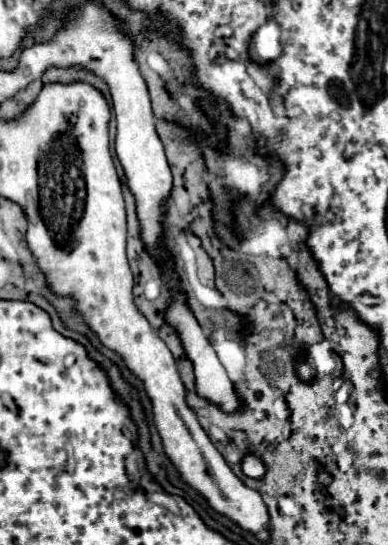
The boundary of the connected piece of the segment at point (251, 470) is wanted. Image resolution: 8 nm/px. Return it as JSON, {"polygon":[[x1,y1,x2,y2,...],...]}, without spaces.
{"polygon":[[247,453,241,461,241,467,243,467,243,473,251,479,263,479,263,475,267,473,267,465,257,453]]}

